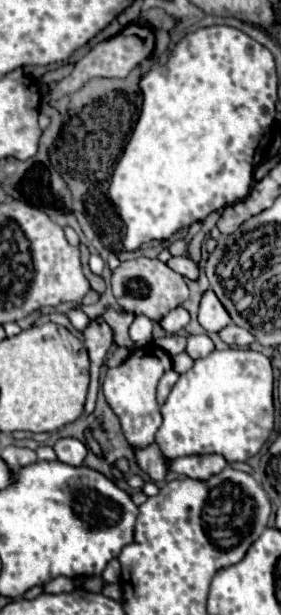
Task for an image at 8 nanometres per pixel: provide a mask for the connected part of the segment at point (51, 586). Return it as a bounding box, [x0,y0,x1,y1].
[44,577,74,593]

